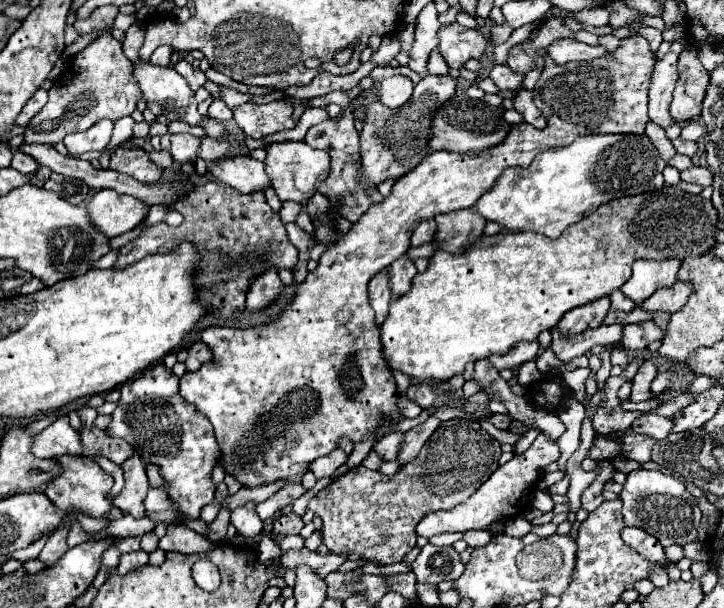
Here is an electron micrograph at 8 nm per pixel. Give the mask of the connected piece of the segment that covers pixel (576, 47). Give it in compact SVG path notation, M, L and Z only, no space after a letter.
M558 40L548 48L548 54L556 64L566 64L570 60L584 62L584 60L610 56L610 52L602 46L588 46L588 44L582 44L576 40Z

